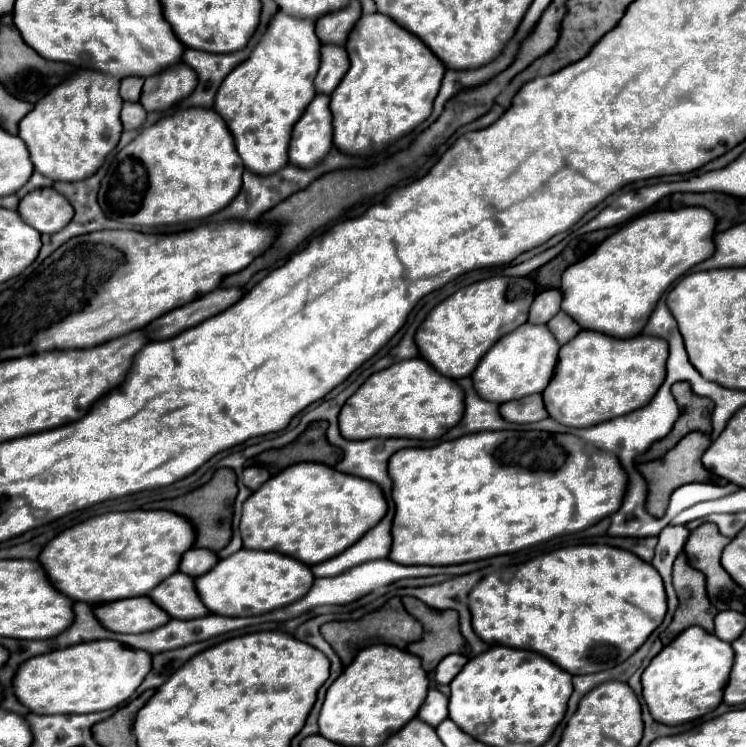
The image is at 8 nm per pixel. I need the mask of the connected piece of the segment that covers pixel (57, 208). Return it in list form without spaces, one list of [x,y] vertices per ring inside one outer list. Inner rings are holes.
[[[53,187],[27,193],[21,199],[17,211],[31,227],[47,235],[61,231],[73,217],[71,203],[67,203],[67,197],[59,195],[59,191],[55,191]]]

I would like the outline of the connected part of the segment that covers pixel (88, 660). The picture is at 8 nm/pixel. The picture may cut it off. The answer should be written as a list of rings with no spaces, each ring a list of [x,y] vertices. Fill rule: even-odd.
[[[111,639],[89,641],[23,661],[13,677],[13,691],[31,713],[95,713],[115,709],[129,699],[149,671],[151,655],[147,651],[135,651]]]

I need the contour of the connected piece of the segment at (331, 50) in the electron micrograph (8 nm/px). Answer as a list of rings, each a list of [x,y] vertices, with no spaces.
[[[321,45],[321,67],[315,77],[315,91],[331,95],[331,91],[337,87],[337,83],[343,79],[343,73],[347,73],[349,59],[345,47],[323,47]]]

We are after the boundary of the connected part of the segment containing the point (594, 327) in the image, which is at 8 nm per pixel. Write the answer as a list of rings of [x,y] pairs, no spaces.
[[[703,207],[643,213],[609,235],[589,257],[565,269],[563,311],[583,329],[629,339],[641,333],[663,291],[715,251],[715,217]]]

